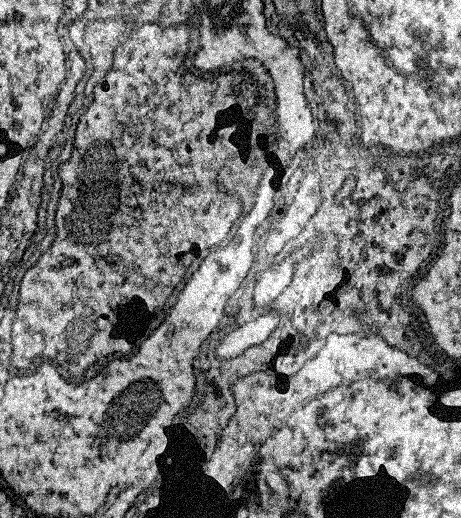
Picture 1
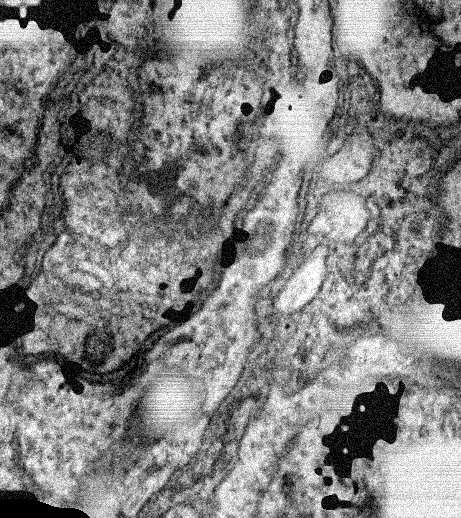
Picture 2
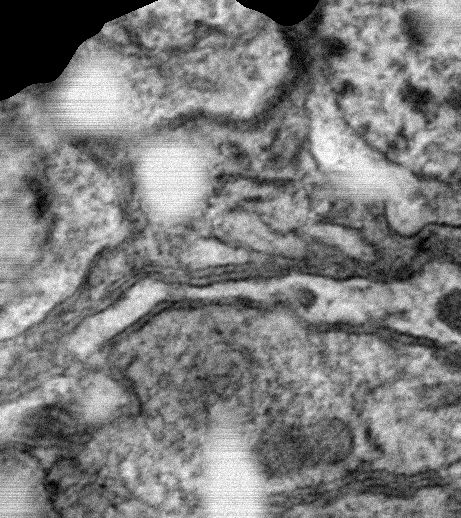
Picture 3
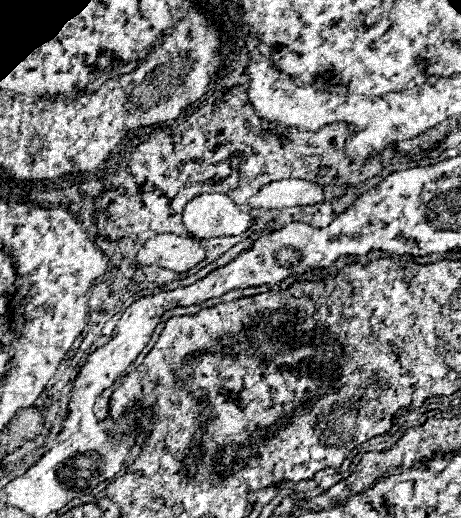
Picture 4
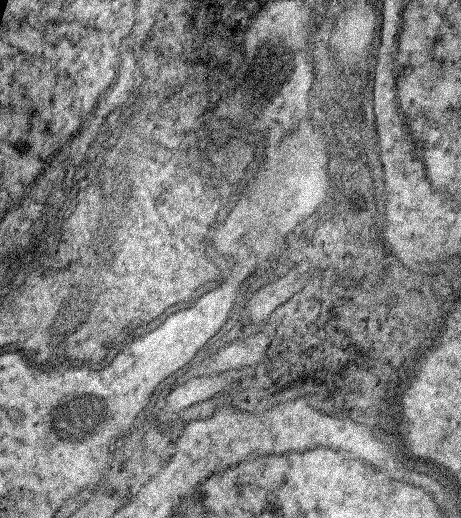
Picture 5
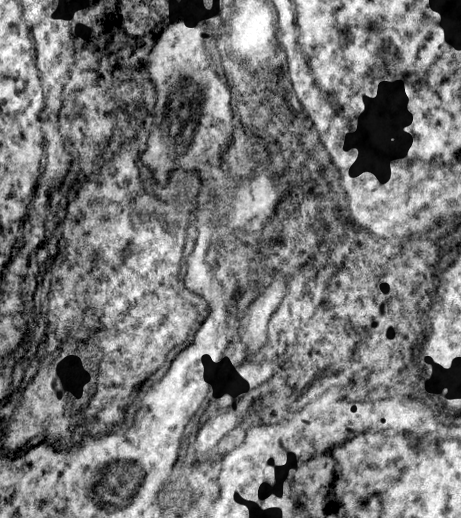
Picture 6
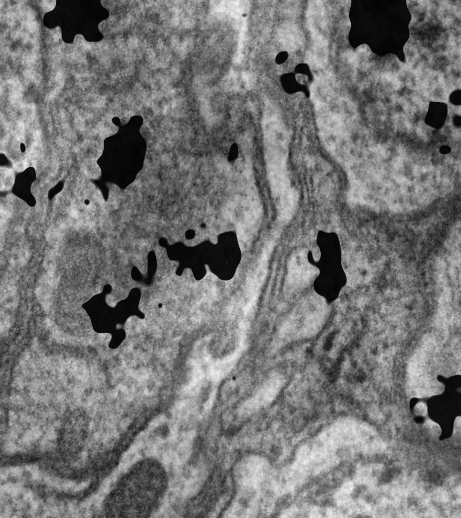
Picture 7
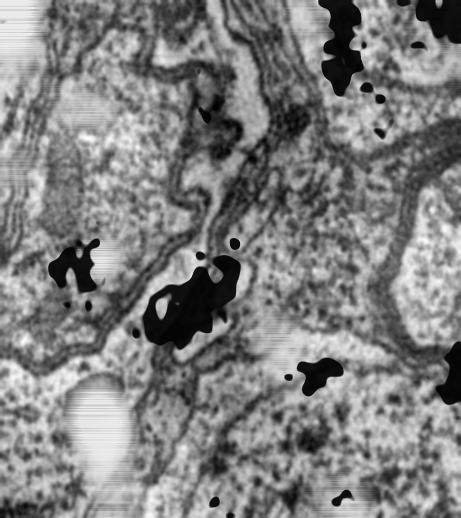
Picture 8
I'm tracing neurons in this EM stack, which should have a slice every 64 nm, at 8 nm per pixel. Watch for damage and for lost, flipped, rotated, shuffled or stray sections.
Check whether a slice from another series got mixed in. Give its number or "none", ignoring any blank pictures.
none

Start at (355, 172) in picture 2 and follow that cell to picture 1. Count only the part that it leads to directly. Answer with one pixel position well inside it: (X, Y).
(306, 203)

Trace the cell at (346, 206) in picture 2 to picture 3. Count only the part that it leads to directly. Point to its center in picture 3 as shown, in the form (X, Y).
(243, 225)

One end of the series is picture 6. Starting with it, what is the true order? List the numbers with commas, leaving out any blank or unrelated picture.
6, 5, 8, 1, 3, 7, 4, 2

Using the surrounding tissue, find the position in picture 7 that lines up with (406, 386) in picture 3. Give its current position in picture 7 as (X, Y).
(96, 402)

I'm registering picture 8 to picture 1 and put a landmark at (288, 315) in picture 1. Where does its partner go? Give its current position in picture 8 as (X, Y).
(251, 308)

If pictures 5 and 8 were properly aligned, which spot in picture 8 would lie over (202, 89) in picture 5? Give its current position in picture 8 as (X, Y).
(119, 51)

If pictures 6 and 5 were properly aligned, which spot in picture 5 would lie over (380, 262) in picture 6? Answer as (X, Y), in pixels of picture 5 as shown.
(397, 292)

